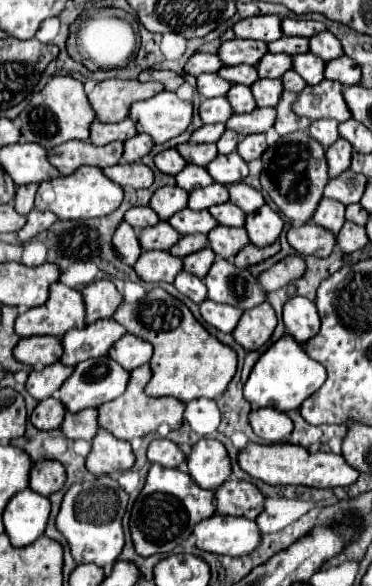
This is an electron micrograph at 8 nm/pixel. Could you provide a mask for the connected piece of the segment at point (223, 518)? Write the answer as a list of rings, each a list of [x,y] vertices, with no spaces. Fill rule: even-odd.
[[[212,515],[200,521],[192,535],[196,537],[196,547],[214,555],[248,555],[260,543],[260,531],[254,521],[238,519],[230,515]]]

